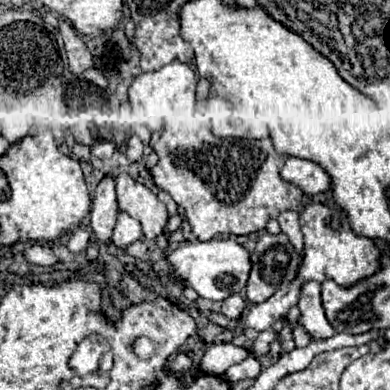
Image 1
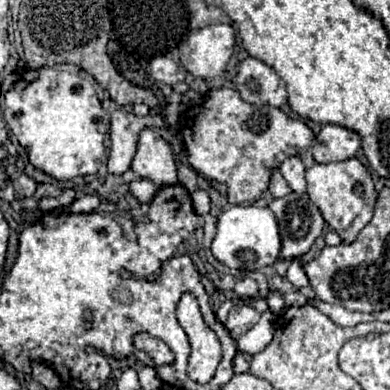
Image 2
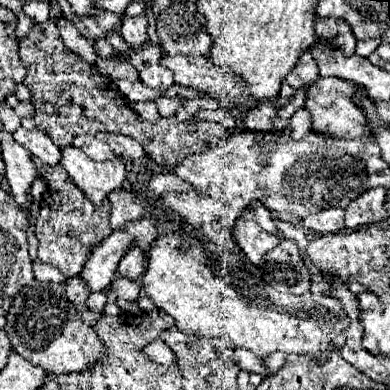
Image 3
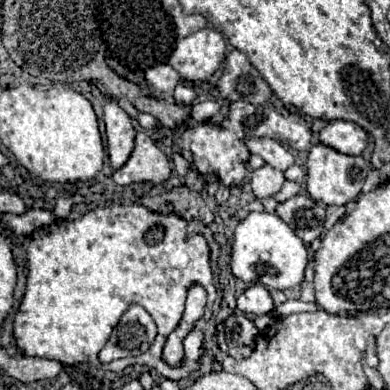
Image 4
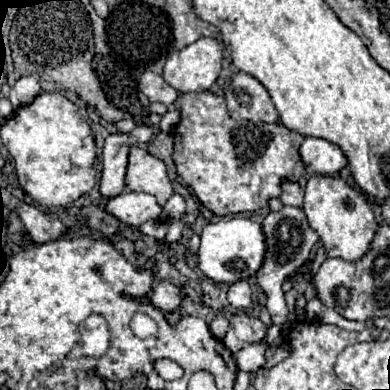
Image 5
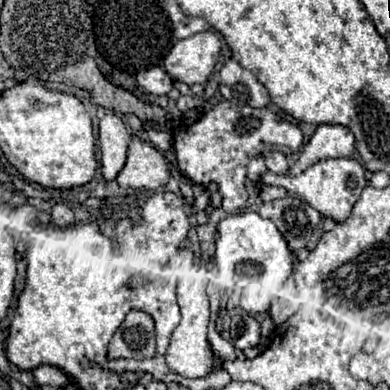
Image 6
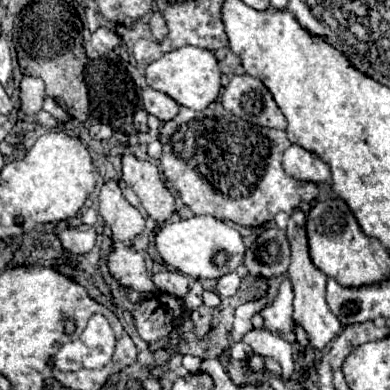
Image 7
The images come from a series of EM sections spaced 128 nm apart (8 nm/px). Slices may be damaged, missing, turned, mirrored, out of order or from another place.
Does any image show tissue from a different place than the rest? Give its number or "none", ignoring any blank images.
3

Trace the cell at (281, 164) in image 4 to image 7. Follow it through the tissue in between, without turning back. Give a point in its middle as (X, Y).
(310, 309)

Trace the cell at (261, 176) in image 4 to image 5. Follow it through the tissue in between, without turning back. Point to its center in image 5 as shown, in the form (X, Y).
(344, 218)

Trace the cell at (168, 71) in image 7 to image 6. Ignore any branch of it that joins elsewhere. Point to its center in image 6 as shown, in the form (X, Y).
(192, 60)

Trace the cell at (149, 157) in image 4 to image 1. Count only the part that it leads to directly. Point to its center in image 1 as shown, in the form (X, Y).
(137, 200)

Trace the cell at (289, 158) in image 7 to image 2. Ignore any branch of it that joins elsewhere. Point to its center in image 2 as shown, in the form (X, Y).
(334, 144)

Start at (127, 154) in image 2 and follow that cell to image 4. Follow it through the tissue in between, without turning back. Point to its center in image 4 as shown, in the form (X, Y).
(121, 133)

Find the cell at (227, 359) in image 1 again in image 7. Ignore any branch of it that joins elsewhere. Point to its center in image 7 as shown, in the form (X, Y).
(264, 342)

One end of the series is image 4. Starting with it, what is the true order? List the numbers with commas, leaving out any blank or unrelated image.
4, 6, 2, 5, 1, 7

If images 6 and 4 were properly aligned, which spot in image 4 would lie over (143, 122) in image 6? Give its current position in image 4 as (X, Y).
(148, 123)

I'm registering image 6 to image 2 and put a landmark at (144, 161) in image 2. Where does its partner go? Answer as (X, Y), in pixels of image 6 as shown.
(133, 175)

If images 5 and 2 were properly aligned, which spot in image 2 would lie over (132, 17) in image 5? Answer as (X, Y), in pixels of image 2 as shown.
(144, 2)

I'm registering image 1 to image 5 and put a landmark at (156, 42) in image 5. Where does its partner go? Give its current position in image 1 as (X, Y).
(130, 65)

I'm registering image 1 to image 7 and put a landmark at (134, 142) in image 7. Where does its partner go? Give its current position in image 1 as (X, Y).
(125, 165)

